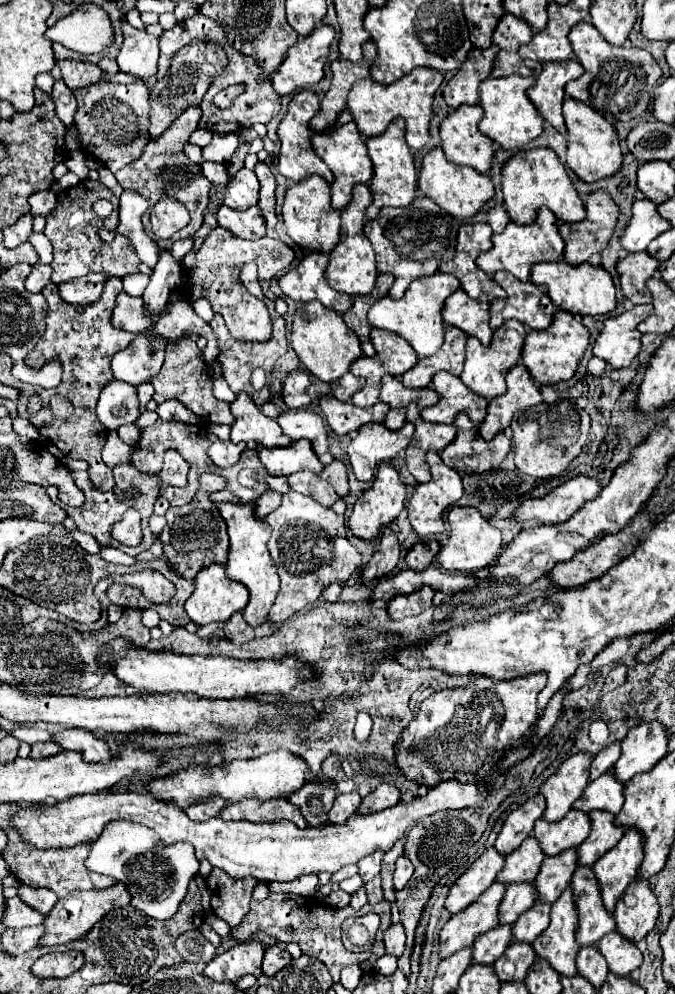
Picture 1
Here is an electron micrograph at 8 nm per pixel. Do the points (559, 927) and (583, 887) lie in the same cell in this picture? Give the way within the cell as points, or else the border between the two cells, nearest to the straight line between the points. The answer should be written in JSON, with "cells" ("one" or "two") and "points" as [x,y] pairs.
{"cells":"two","points":[[570,885],[571,891],[573,891],[573,895],[575,898],[576,907],[577,922],[575,931],[575,941],[579,944],[580,947]]}

